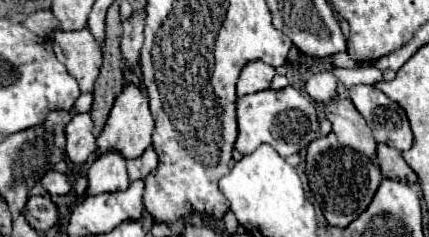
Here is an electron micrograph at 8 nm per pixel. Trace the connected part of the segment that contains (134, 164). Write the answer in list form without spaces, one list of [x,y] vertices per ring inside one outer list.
[[[147,149],[141,157],[137,157],[137,159],[129,159],[129,161],[127,161],[129,181],[145,179],[155,167],[157,167],[157,155],[155,155],[153,149]]]

